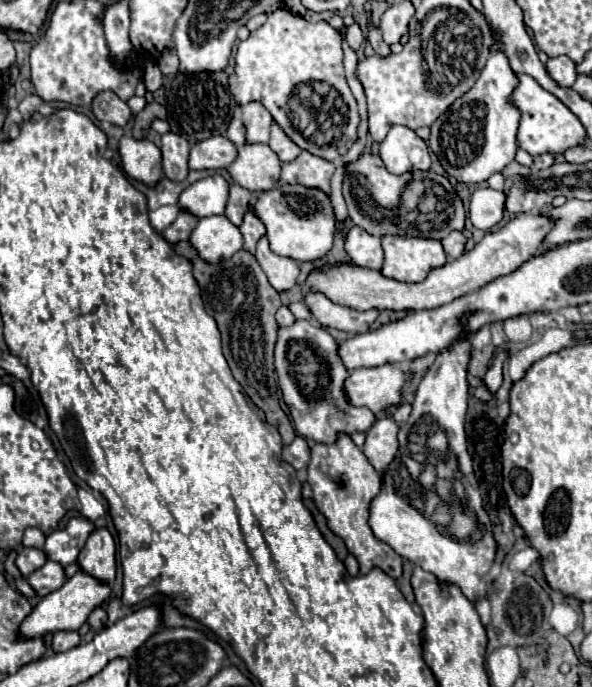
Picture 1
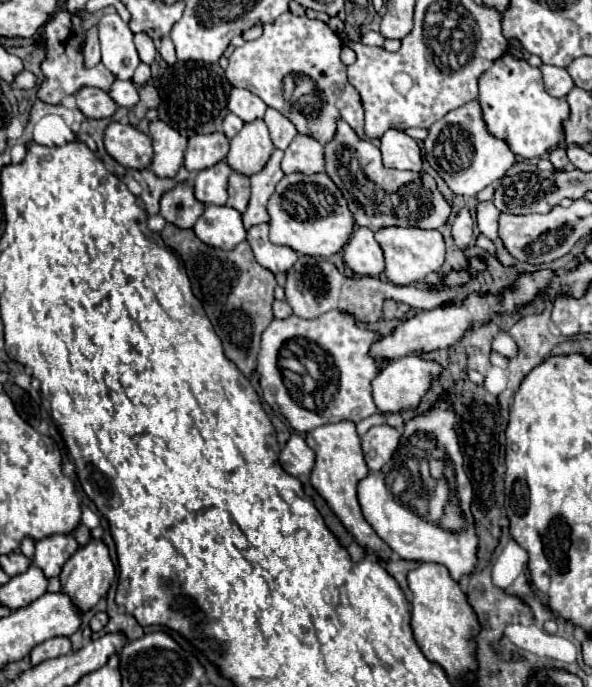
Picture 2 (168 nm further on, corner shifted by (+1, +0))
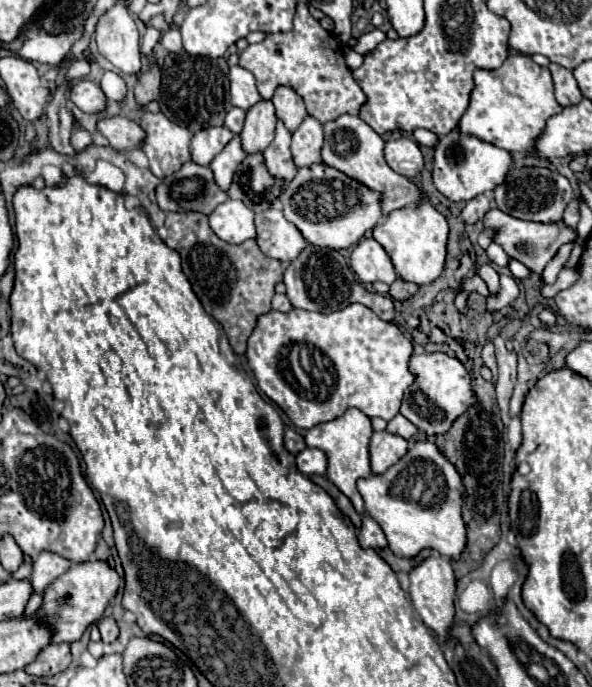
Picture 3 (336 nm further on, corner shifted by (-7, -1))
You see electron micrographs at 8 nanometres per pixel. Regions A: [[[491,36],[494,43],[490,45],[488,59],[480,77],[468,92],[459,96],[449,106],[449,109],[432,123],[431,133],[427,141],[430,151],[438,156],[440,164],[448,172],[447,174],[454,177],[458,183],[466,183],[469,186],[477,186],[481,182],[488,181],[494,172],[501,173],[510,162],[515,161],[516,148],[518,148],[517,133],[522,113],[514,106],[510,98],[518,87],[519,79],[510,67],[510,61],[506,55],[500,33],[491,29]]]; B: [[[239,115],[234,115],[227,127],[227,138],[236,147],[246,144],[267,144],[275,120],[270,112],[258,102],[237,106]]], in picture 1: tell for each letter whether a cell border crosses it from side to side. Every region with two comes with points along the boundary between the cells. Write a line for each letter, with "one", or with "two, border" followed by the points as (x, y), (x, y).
A: one
B: two, border (239, 114), (244, 126), (245, 142)

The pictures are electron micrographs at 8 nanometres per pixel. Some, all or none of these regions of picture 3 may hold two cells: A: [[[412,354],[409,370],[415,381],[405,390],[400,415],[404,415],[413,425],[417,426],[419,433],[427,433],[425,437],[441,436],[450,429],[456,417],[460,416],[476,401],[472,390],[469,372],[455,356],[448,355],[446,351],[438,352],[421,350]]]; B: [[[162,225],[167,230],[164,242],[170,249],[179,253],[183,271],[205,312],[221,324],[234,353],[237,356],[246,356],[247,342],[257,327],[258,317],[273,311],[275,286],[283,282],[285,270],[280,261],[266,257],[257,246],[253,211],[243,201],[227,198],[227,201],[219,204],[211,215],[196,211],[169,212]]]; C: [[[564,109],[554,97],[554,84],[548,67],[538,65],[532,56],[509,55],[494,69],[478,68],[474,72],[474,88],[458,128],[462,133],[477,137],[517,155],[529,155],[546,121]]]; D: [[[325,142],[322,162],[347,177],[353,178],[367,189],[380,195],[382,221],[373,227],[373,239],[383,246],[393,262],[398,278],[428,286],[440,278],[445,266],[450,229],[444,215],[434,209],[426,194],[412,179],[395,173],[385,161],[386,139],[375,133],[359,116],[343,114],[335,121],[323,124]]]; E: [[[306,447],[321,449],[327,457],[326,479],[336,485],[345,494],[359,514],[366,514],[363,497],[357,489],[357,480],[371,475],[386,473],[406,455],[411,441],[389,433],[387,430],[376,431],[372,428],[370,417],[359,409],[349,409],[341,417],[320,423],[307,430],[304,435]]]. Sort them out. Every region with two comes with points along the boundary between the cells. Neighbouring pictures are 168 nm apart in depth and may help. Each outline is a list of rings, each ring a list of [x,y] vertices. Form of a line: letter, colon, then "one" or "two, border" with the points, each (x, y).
A: one
B: two, border (208, 216), (208, 226), (226, 242), (240, 243), (249, 238), (255, 239)
C: one
D: two, border (423, 193), (419, 202), (394, 209), (384, 217)
E: two, border (373, 431), (368, 444), (370, 470), (373, 473)

